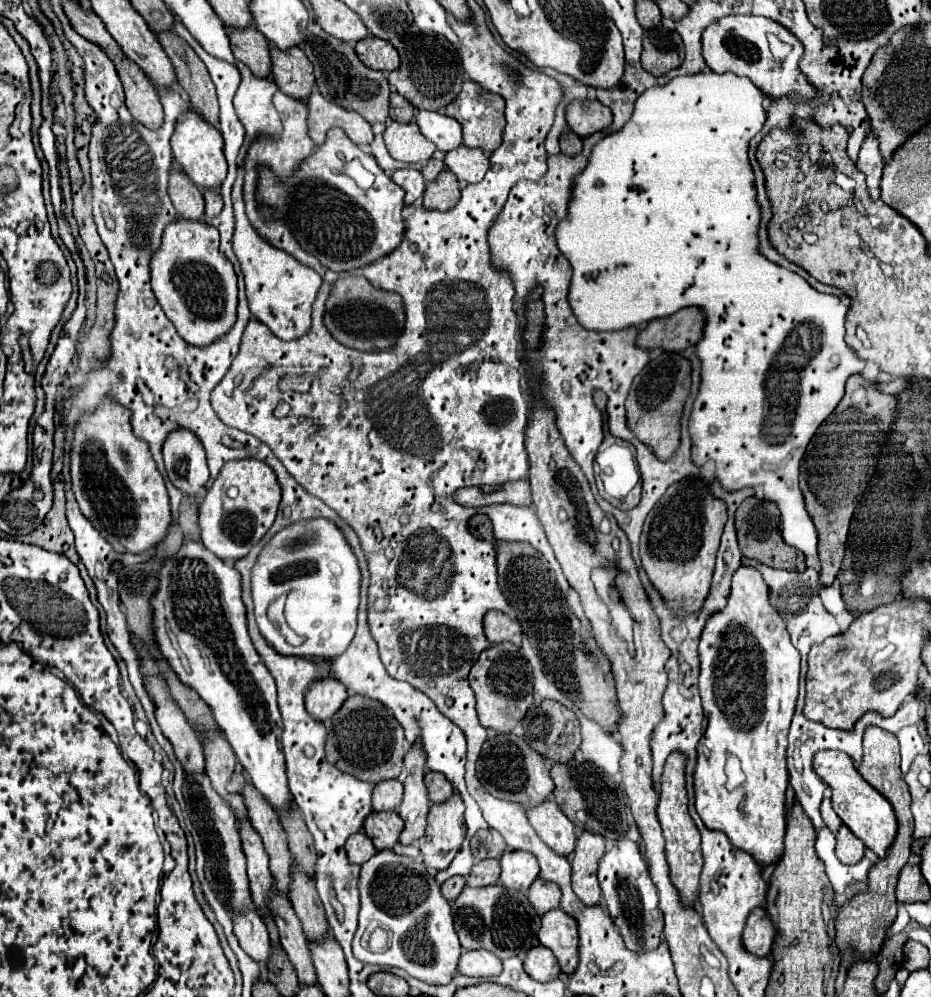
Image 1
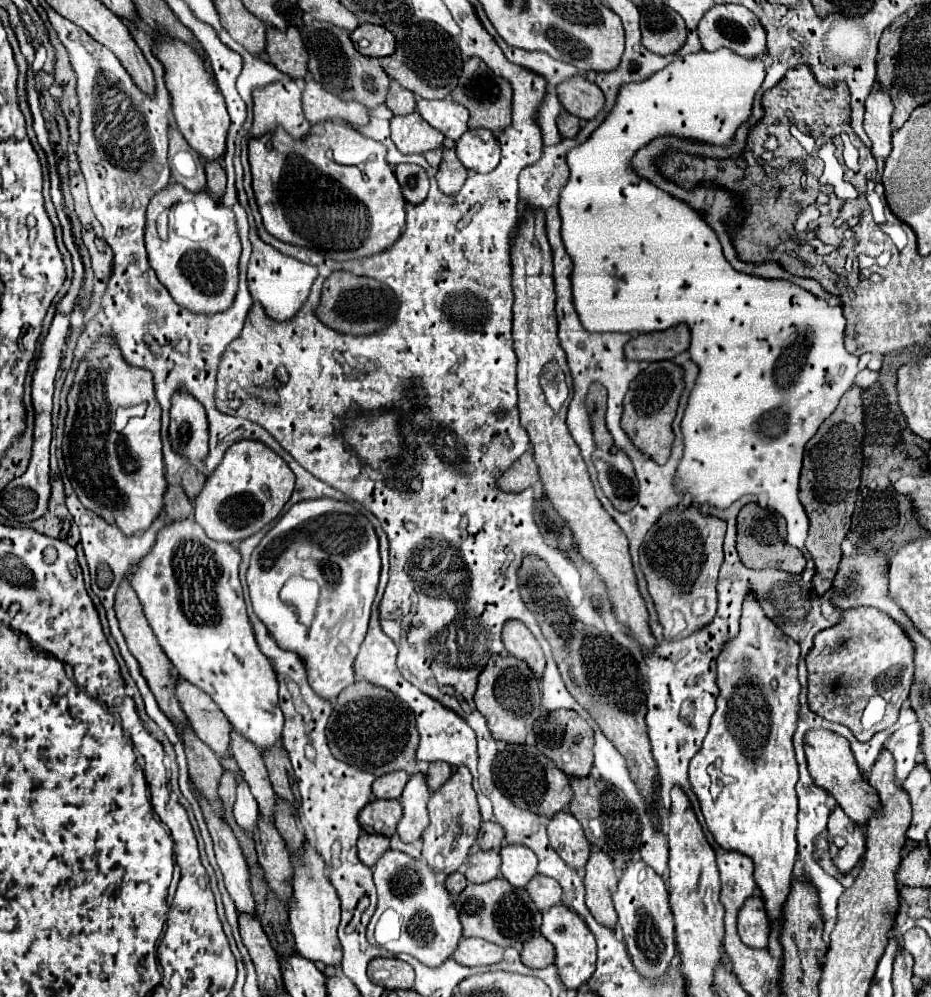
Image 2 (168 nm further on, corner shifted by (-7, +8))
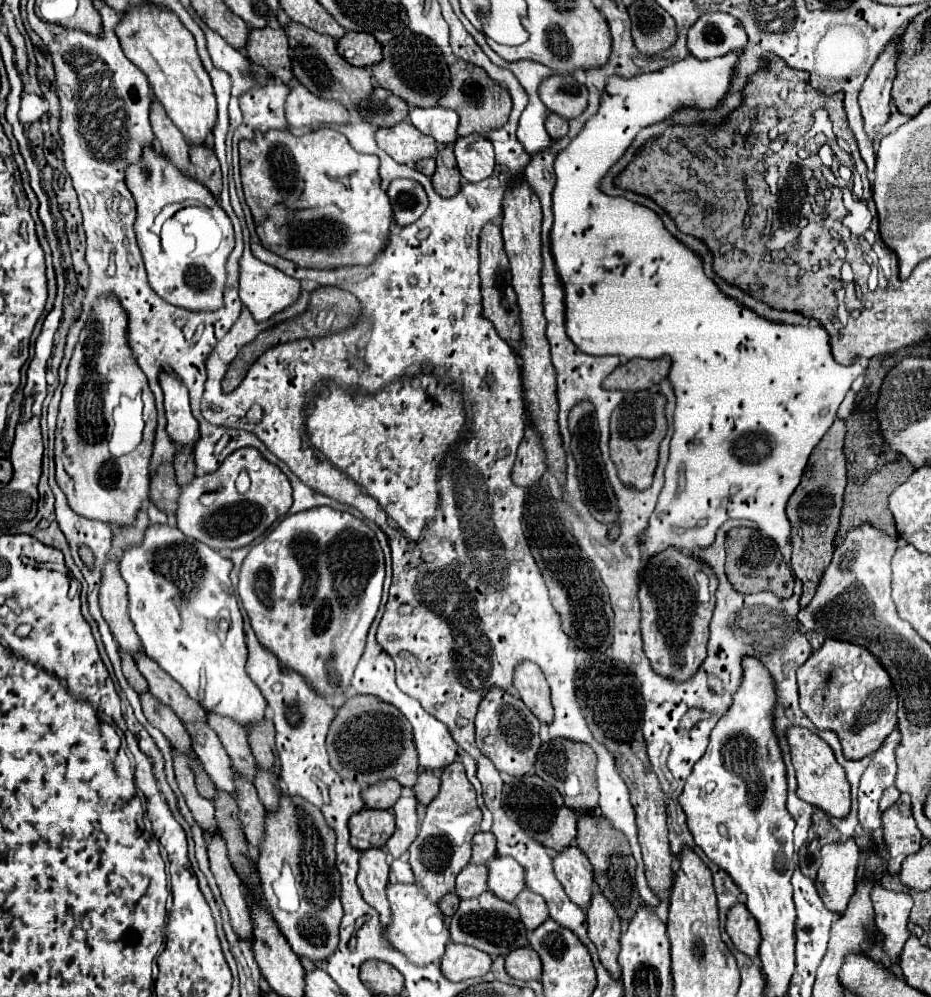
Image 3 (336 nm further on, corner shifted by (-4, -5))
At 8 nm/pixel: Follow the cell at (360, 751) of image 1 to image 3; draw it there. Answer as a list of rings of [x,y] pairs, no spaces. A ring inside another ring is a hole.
[[[357,694],[341,706],[327,734],[327,752],[333,770],[347,780],[359,782],[361,786],[389,778],[397,780],[405,788],[415,786],[419,766],[411,724],[395,706],[375,696]]]

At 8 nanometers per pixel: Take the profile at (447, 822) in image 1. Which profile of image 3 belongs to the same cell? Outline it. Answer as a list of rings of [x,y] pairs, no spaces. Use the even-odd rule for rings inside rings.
[[[459,762],[445,766],[441,772],[441,790],[427,806],[417,838],[409,848],[409,864],[415,880],[425,890],[431,902],[455,890],[457,874],[471,860],[471,838],[481,824],[481,810],[475,800],[475,790],[465,776],[465,768]]]

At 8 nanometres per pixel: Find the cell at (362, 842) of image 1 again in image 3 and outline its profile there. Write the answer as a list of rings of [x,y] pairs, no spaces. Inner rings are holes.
[[[369,848],[361,852],[357,886],[361,890],[363,900],[379,912],[383,930],[391,924],[391,908],[389,908],[389,900],[385,894],[387,884],[389,884],[387,852],[383,848]]]

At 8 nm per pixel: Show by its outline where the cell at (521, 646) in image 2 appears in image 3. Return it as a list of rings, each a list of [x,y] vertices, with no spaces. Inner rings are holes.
[[[523,662],[515,670],[515,688],[519,692],[519,698],[525,702],[525,706],[539,718],[543,724],[553,722],[553,704],[549,698],[549,684],[533,662]]]

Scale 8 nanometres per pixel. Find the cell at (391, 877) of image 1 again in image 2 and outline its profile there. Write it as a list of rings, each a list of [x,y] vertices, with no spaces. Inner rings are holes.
[[[388,849],[374,865],[374,883],[378,889],[378,907],[366,929],[366,939],[370,945],[376,947],[374,927],[380,915],[386,909],[394,909],[404,919],[402,937],[394,943],[382,945],[382,949],[392,951],[394,955],[408,953],[428,967],[440,967],[446,959],[452,957],[454,949],[458,947],[458,941],[462,939],[462,925],[460,925],[450,893],[436,879],[434,871],[426,865],[424,859],[414,859],[408,853]]]

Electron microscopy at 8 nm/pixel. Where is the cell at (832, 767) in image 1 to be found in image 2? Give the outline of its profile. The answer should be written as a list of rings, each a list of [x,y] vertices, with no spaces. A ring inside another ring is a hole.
[[[812,729],[810,733],[806,733],[806,759],[816,785],[822,785],[854,823],[868,825],[868,821],[882,809],[876,789],[868,783],[868,779],[864,779],[856,765],[848,739],[830,733],[828,729]]]

